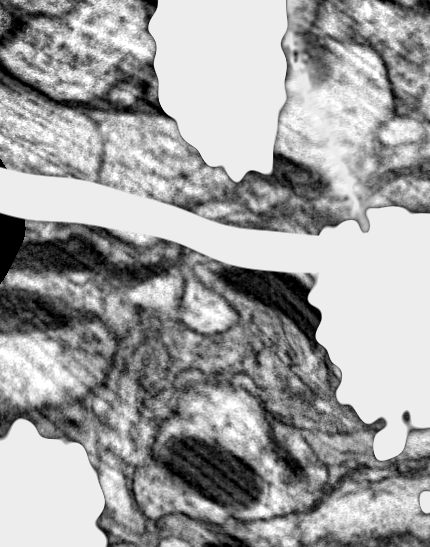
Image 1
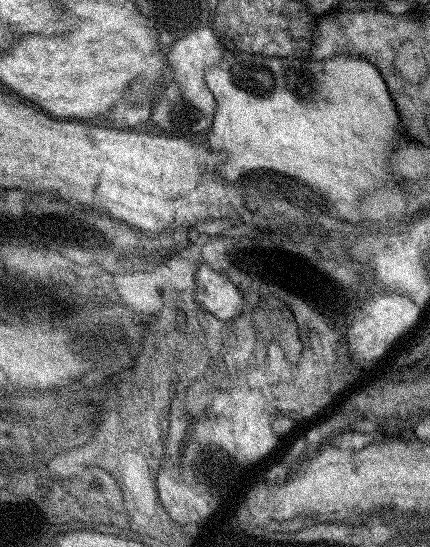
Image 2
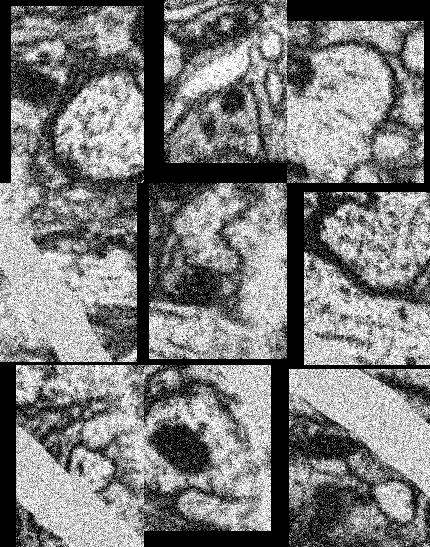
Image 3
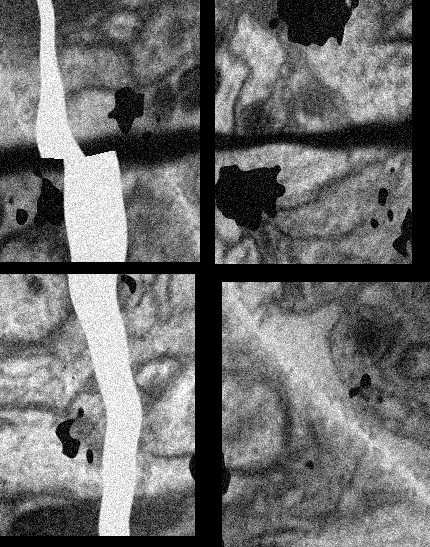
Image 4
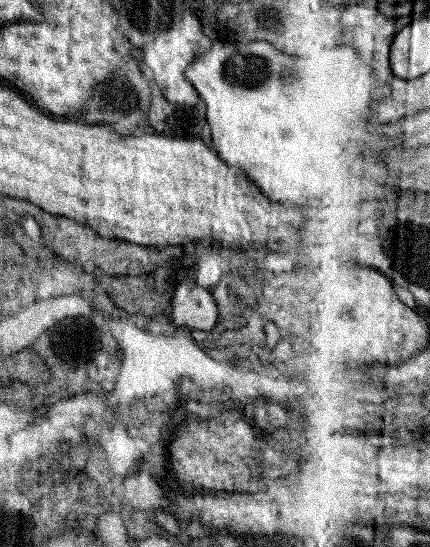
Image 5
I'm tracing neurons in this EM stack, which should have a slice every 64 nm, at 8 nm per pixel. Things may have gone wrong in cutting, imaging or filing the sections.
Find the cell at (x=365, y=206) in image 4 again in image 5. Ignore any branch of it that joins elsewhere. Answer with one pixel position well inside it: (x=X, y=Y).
(x=79, y=245)

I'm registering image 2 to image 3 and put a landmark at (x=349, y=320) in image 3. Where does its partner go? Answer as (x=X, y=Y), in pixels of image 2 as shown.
(x=31, y=144)

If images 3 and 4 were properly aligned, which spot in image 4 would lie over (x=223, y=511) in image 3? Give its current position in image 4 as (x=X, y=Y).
(x=165, y=471)

